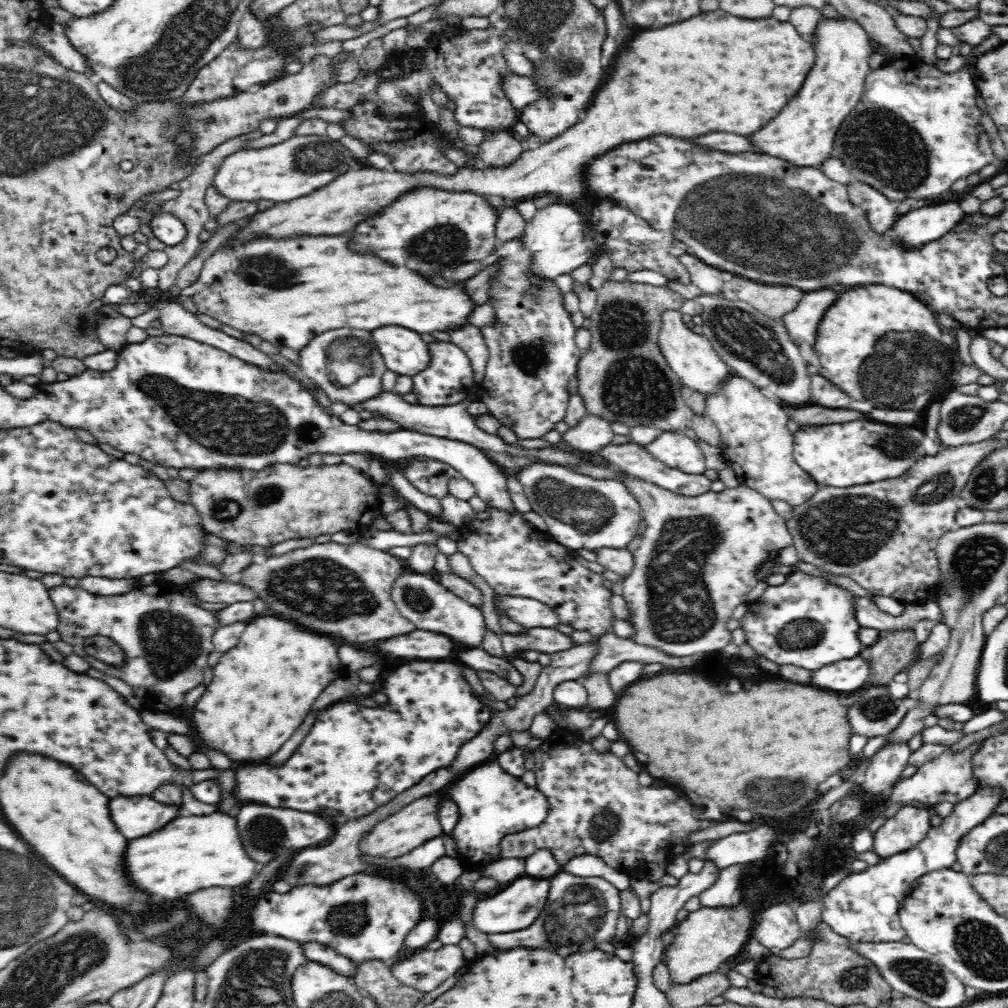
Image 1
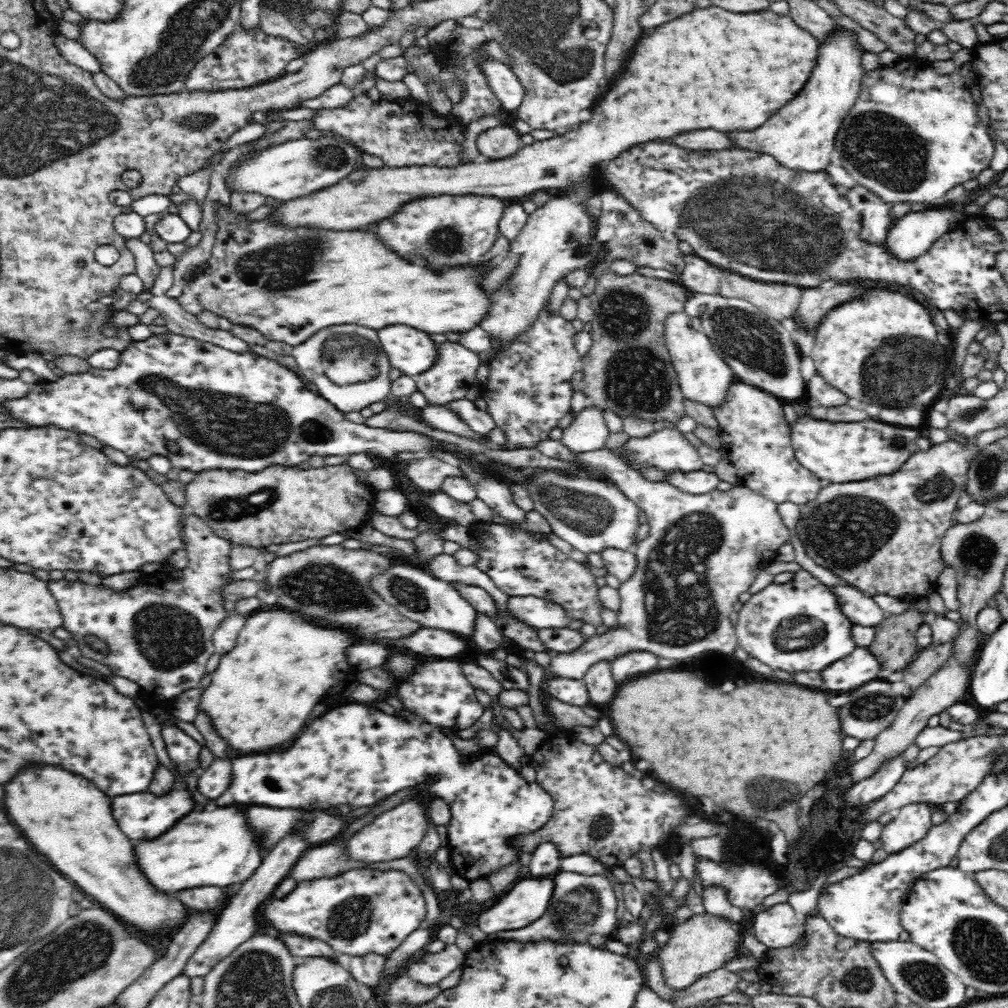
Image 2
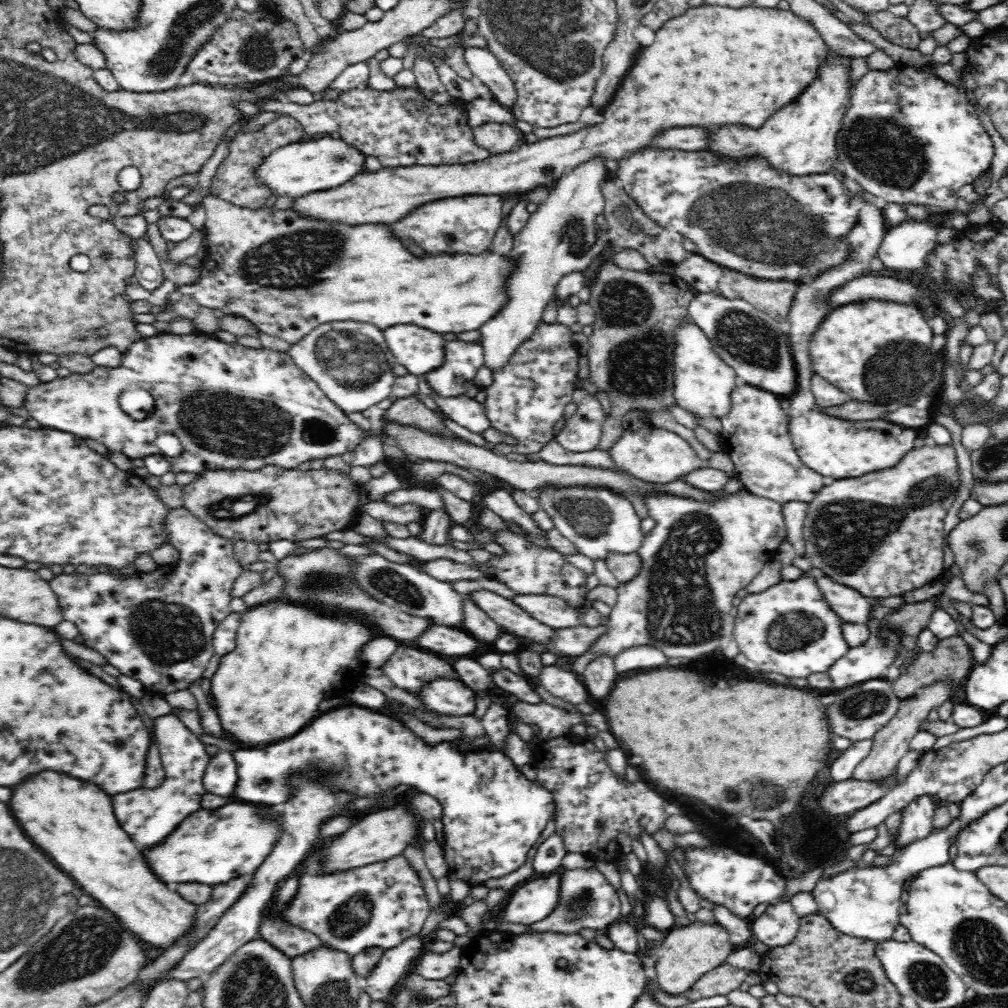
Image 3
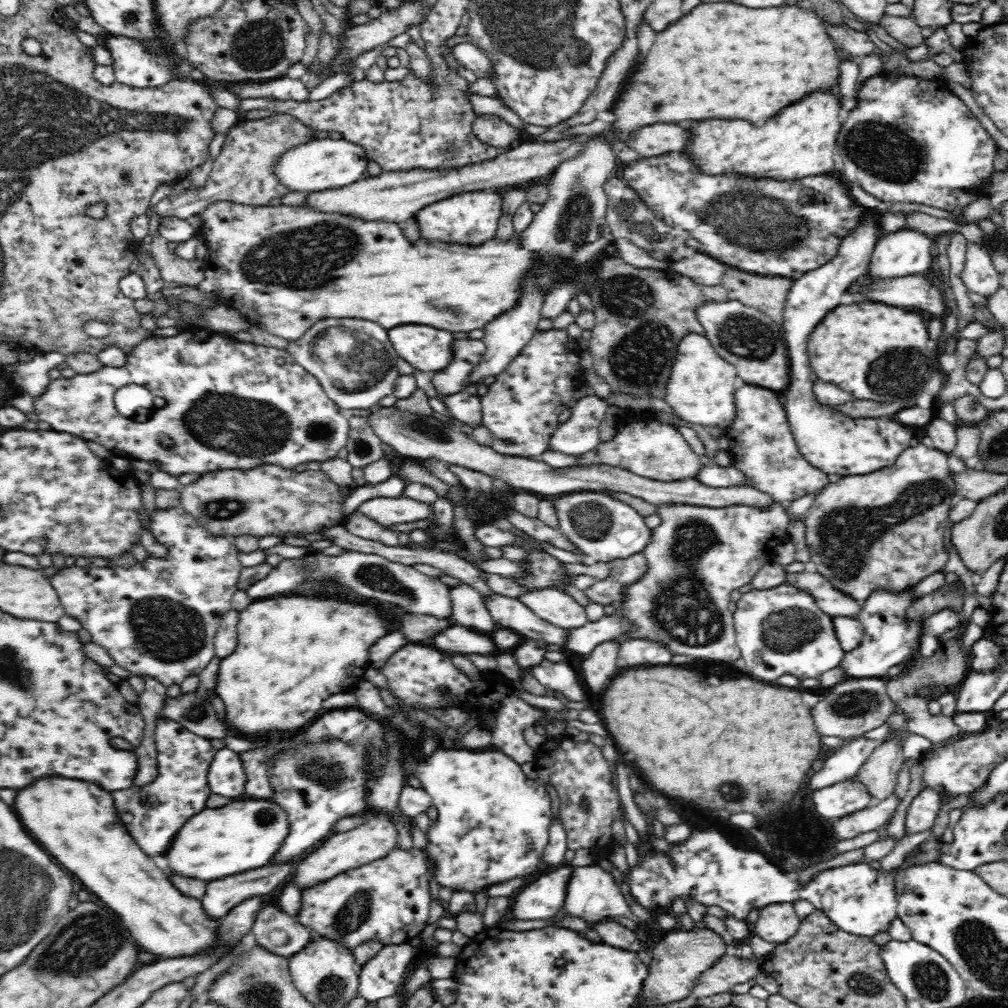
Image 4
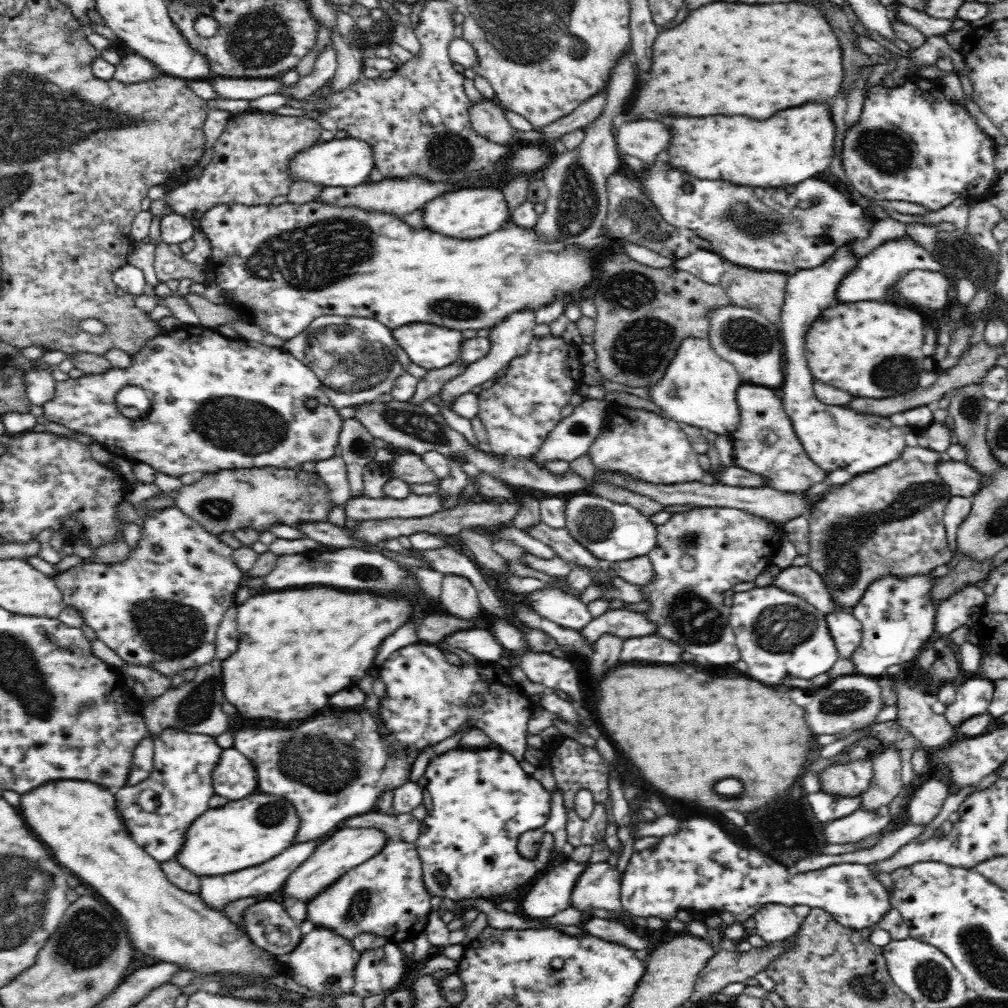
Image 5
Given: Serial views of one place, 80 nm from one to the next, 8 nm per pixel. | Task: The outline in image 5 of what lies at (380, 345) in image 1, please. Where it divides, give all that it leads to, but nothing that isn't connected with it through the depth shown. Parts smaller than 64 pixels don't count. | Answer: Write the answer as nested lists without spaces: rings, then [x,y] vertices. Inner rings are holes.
[[[408,324],[406,328],[392,330],[392,337],[396,344],[406,352],[410,362],[420,366],[423,373],[456,363],[460,356],[460,346],[465,340],[460,331],[435,324]]]

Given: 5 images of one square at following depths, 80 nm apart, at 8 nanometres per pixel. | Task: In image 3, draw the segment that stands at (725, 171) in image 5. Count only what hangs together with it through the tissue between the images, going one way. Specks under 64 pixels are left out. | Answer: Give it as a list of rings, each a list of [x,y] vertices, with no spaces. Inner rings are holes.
[[[829,50],[828,60],[822,64],[818,78],[810,84],[810,88],[806,88],[806,92],[802,92],[802,96],[794,102],[788,104],[786,108],[780,108],[770,120],[766,120],[766,124],[762,128],[748,128],[748,126],[724,126],[724,128],[714,128],[710,130],[712,134],[712,146],[710,150],[714,150],[720,156],[732,156],[732,158],[742,158],[742,156],[764,156],[772,168],[784,170],[788,174],[797,174],[798,176],[806,174],[822,174],[828,168],[832,168],[832,162],[838,158],[837,155],[837,136],[840,132],[842,121],[848,106],[851,102],[851,90],[855,82],[851,78],[851,56],[842,56],[835,54]]]

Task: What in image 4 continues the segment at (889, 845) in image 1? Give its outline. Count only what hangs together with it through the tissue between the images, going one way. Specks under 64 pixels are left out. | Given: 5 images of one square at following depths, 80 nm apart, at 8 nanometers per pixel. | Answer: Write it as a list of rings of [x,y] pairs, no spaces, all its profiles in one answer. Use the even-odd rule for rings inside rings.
[[[926,787],[915,796],[907,808],[906,834],[918,834],[931,830],[940,806],[946,800],[942,793]]]

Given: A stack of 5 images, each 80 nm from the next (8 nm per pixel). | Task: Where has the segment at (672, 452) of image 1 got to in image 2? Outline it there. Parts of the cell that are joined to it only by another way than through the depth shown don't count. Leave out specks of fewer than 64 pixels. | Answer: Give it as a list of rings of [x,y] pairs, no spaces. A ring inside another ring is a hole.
[[[664,428],[648,438],[630,438],[622,446],[622,451],[626,451],[627,462],[635,464],[640,475],[652,482],[661,482],[667,473],[677,471],[690,473],[702,470],[702,460],[696,448],[677,429]]]

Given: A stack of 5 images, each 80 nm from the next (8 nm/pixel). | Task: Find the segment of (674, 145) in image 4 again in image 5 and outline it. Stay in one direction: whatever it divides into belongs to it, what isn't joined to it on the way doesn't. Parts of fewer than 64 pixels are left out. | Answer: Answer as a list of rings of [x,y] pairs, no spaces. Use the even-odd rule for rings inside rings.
[[[637,120],[623,123],[618,128],[619,152],[636,156],[645,163],[663,157],[670,146],[672,134],[666,124],[656,120]]]

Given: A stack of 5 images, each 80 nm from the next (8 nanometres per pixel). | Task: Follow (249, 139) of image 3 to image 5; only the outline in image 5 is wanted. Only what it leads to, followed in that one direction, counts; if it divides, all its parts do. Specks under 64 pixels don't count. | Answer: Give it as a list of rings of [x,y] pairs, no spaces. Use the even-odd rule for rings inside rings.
[[[251,109],[236,115],[232,114],[232,118],[224,127],[224,132],[215,142],[215,155],[205,166],[202,176],[199,179],[188,180],[185,185],[167,192],[156,208],[160,213],[170,212],[188,217],[196,212],[204,214],[217,204],[265,205],[276,196],[286,196],[289,193],[290,185],[293,183],[290,179],[290,173],[288,173],[290,158],[296,152],[300,152],[302,148],[308,148],[308,146],[320,142],[322,129],[314,119],[304,116],[271,114],[257,109]]]

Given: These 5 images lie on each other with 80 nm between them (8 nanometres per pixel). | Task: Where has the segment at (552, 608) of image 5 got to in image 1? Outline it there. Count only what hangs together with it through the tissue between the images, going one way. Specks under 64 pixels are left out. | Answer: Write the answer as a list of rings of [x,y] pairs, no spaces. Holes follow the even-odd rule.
[[[496,595],[492,605],[498,618],[506,617],[525,629],[554,628],[559,623],[554,609],[532,598]]]

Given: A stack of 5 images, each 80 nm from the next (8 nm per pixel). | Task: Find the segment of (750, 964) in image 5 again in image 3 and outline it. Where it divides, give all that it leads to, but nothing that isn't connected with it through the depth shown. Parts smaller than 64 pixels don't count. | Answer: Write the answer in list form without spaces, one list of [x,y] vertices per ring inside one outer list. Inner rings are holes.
[[[722,964],[714,970],[702,975],[688,991],[682,995],[688,998],[689,1002],[710,998],[710,996],[726,996],[732,990],[739,988],[749,972],[740,968],[734,968],[728,964]]]

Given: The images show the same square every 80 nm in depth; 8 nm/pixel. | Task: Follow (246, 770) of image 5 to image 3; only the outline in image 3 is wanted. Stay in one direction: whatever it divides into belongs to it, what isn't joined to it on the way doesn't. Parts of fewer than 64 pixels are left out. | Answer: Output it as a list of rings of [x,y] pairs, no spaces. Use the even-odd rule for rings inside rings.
[[[220,750],[210,759],[202,776],[204,792],[221,797],[228,796],[234,792],[236,782],[236,762],[232,754]]]

